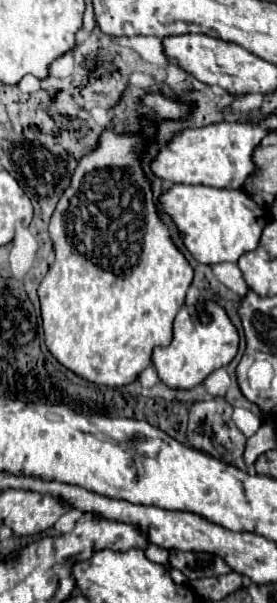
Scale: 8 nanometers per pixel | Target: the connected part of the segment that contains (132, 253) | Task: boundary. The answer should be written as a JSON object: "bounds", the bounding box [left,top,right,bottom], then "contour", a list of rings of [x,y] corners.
{"bounds":[39,93,195,385],"contour":[[[147,93],[141,97],[143,109],[141,131],[115,133],[105,129],[99,145],[83,155],[71,185],[63,191],[57,209],[49,223],[49,233],[55,247],[55,263],[39,285],[41,317],[45,343],[53,357],[77,373],[79,377],[99,385],[129,385],[151,363],[151,353],[157,345],[169,345],[173,339],[173,319],[185,303],[187,289],[193,281],[193,267],[173,243],[169,227],[161,221],[151,193],[151,181],[143,169],[143,151],[155,139],[157,127],[163,121],[185,121],[195,111],[195,103],[169,99],[163,93]]]}

